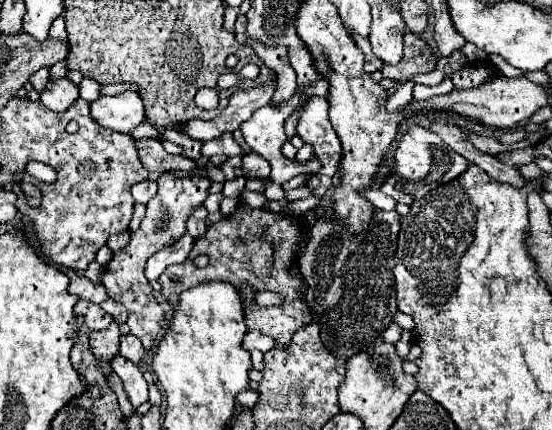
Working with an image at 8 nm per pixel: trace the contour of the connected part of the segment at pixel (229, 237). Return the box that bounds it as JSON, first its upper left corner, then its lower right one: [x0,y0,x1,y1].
[159,202,315,348]

